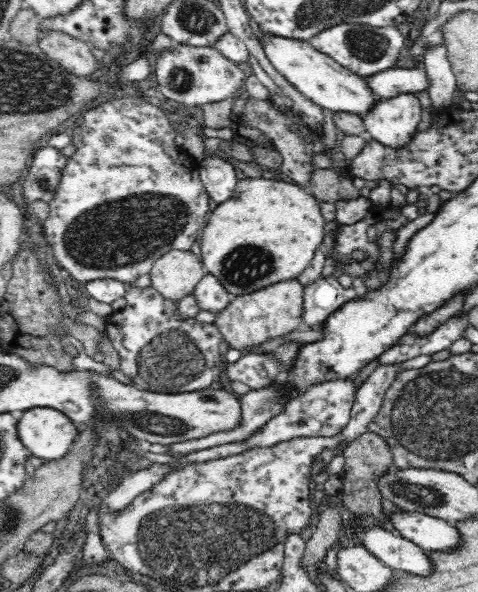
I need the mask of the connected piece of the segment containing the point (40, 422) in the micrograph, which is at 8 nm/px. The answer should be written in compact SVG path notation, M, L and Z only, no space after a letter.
M50 407L24 411L17 434L33 459L57 460L68 453L80 429L63 412Z

